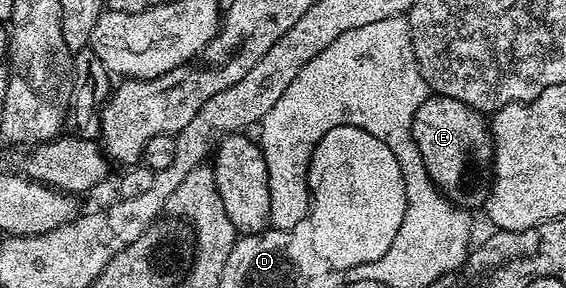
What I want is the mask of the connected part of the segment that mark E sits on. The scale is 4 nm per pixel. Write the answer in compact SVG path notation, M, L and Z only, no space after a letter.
M433 93L427 96L425 102L420 106L418 115L412 122L412 134L426 163L430 180L453 204L457 204L460 208L474 210L477 204L479 207L486 203L488 188L485 183L482 185L482 171L485 168L487 171L491 167L494 159L494 141L490 135L489 127L484 126L484 120L482 124L483 117L467 110L467 108L464 102L460 102L456 98Z

